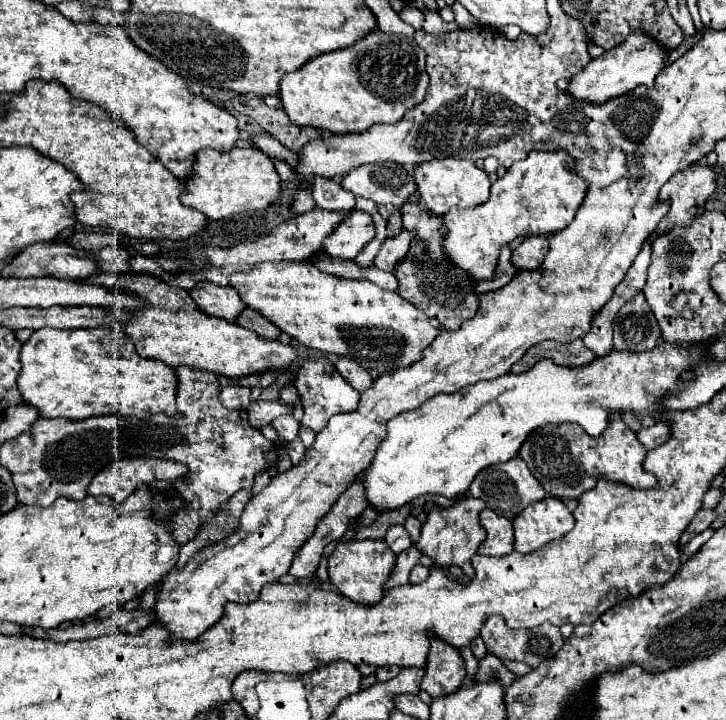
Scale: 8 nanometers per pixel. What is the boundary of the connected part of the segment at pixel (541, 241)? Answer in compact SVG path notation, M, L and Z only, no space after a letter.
M527 237L513 253L511 263L519 269L533 269L539 267L543 255L547 253L547 237Z

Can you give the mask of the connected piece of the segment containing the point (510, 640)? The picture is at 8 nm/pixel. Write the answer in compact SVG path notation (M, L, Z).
M491 615L491 619L487 619L487 623L483 625L481 629L481 639L485 641L487 645L487 651L503 661L523 661L527 663L529 667L537 667L539 663L543 663L545 659L549 657L555 657L559 647L563 647L563 637L561 637L561 631L559 627L551 625L551 623L545 623L545 625L539 625L539 627L533 627L531 631L511 631L503 617L501 615Z

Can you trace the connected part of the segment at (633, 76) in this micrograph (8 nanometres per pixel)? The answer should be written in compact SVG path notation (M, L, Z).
M635 31L623 43L605 51L601 57L593 59L585 67L585 71L577 73L571 79L571 85L567 91L571 95L575 95L575 99L581 99L581 101L605 103L607 99L613 99L617 95L623 95L625 91L635 89L637 85L651 87L655 83L655 77L665 69L669 53L671 51L667 47L663 47L659 41L655 41L649 33Z

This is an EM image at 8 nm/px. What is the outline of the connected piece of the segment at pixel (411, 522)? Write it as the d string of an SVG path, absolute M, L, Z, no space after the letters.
M409 515L407 517L407 521L405 521L405 525L403 525L405 529L407 529L407 533L409 533L409 537L417 543L419 541L419 531L421 531L421 521L417 519L417 517L413 517L413 515Z

